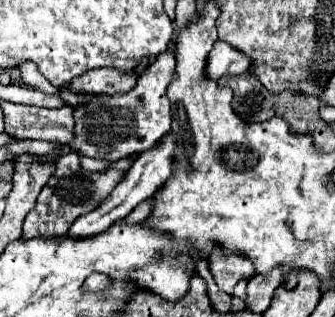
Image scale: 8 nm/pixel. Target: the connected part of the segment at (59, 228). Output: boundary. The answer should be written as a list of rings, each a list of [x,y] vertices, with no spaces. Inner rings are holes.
[[[75,151],[61,155],[59,159],[55,159],[55,173],[43,187],[35,209],[27,215],[27,219],[23,223],[23,227],[25,227],[23,239],[29,241],[35,237],[65,235],[77,217],[97,209],[97,205],[101,205],[103,199],[109,197],[111,189],[115,189],[115,185],[119,185],[119,181],[123,181],[123,175],[127,175],[127,171],[119,171],[119,169],[105,169],[105,171],[91,173],[81,167],[79,155]]]

